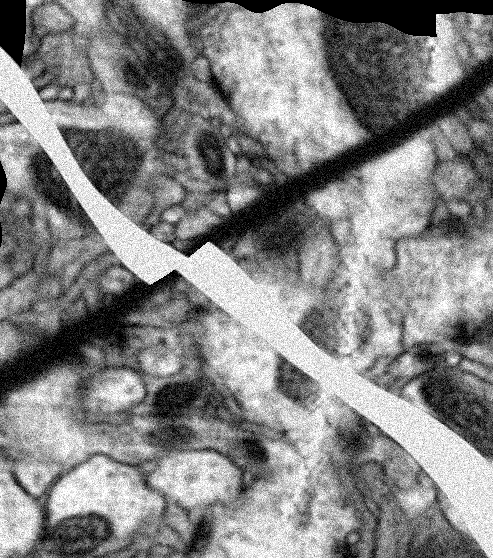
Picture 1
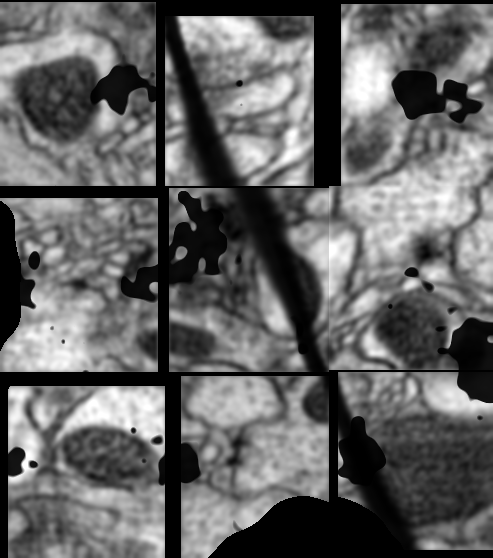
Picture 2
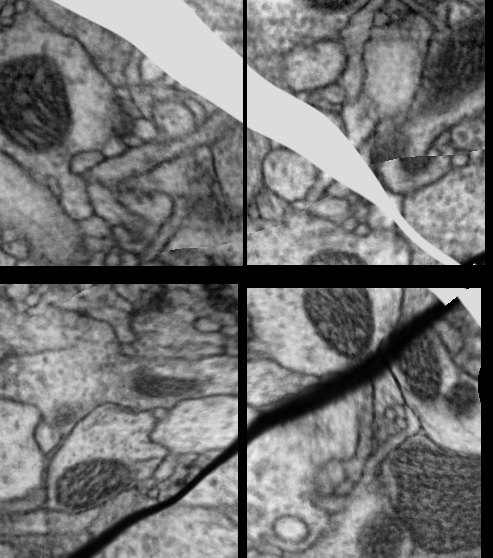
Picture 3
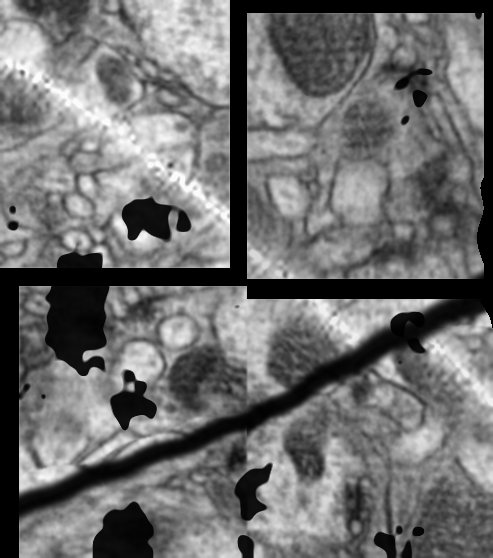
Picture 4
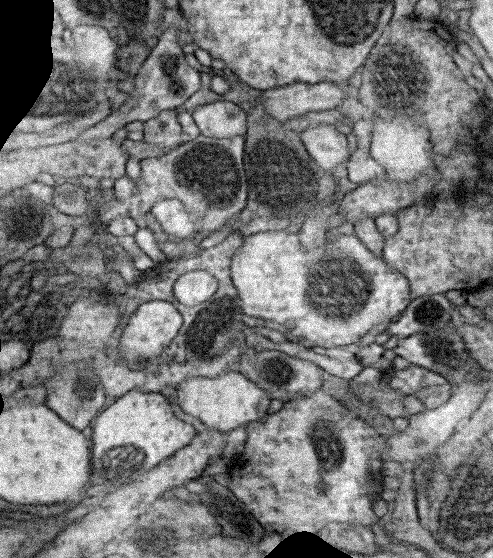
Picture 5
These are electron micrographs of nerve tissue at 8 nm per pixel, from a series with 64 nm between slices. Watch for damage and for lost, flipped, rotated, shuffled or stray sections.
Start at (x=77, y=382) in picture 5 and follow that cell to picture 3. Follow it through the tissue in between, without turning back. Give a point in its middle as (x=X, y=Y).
(x=48, y=439)

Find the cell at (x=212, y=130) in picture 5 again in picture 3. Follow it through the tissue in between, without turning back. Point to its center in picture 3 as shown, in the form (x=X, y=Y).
(x=175, y=118)

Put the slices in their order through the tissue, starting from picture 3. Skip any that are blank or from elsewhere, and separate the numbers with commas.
3, 2, 1, 4, 5

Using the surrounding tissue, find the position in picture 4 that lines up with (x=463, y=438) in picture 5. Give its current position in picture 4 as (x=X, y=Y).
(x=437, y=464)

